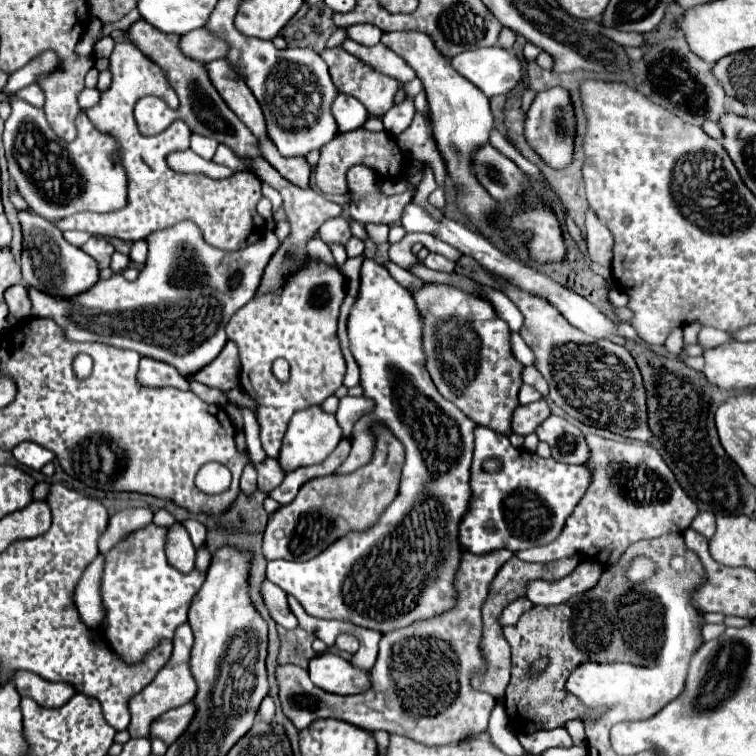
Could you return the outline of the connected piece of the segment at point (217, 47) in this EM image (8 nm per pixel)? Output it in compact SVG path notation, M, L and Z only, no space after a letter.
M206 28L200 30L190 30L188 34L180 36L180 50L184 50L182 54L198 60L198 62L212 62L216 58L224 58L226 54L226 46L212 38L212 34L206 32Z

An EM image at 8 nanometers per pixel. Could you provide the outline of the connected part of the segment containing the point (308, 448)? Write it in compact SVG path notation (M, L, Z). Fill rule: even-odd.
M308 406L304 410L298 410L286 430L284 442L282 442L282 450L280 450L280 466L284 466L284 472L296 470L298 466L308 466L308 464L318 464L322 462L334 448L336 444L344 438L338 422L336 422L336 414L324 412L320 406Z

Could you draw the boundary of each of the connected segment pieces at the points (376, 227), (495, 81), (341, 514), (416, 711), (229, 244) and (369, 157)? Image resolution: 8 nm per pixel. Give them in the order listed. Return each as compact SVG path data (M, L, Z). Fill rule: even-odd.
M372 224L366 228L368 232L368 238L374 242L374 244L384 244L388 242L388 226L384 224Z
M500 46L462 52L454 56L450 64L460 76L468 78L486 96L510 92L522 76L518 58Z
M380 422L372 424L372 434L376 436L376 448L372 460L358 470L360 480L356 472L312 478L300 488L298 496L288 506L280 506L268 518L262 546L266 560L298 556L314 558L342 536L350 532L366 532L378 522L398 494L404 466L404 444L400 444L400 440Z
M462 550L460 556L460 568L454 578L454 590L456 590L456 604L434 618L418 620L406 628L398 628L392 632L382 634L378 660L374 668L370 670L370 688L360 692L358 696L334 696L330 692L324 692L316 688L308 672L294 664L280 664L276 668L276 682L278 682L278 698L282 702L284 716L296 726L296 730L304 730L310 726L310 722L318 718L336 718L350 722L358 728L364 728L368 732L374 730L386 730L394 734L408 736L420 744L436 746L446 742L460 742L468 734L478 734L488 728L490 714L496 706L496 700L490 694L478 692L472 686L474 676L482 676L488 668L488 662L482 656L480 640L482 640L482 614L480 606L486 598L486 590L498 568L512 556L510 550L492 550L488 554L472 554L468 550Z
M118 42L110 56L110 72L112 84L108 90L100 92L100 100L96 106L86 108L86 116L92 124L118 138L122 144L120 156L128 176L128 206L124 210L112 214L76 214L72 218L64 218L64 222L54 222L60 230L82 230L92 236L110 236L128 242L146 240L150 234L158 230L166 230L182 220L192 220L206 244L220 250L242 250L257 242L262 236L262 228L266 224L257 213L256 204L262 198L260 182L250 172L236 172L230 178L214 180L208 176L192 176L192 174L176 174L168 170L166 156L174 150L186 150L190 144L190 128L186 122L178 120L170 128L166 128L158 136L142 136L134 122L134 104L142 96L158 96L170 108L178 108L178 96L170 86L164 70L154 64L148 56L144 56L134 44Z
M364 128L352 130L348 134L338 134L332 142L322 146L320 160L316 168L316 184L324 194L348 194L346 172L354 164L364 164L376 170L382 178L398 178L408 166L408 156L396 146L396 140L388 132L368 132Z

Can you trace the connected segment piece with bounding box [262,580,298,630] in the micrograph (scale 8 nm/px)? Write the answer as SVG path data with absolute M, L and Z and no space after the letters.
M265 580L262 585L262 596L270 615L282 628L294 630L298 626L296 616L290 612L288 595L280 587Z

